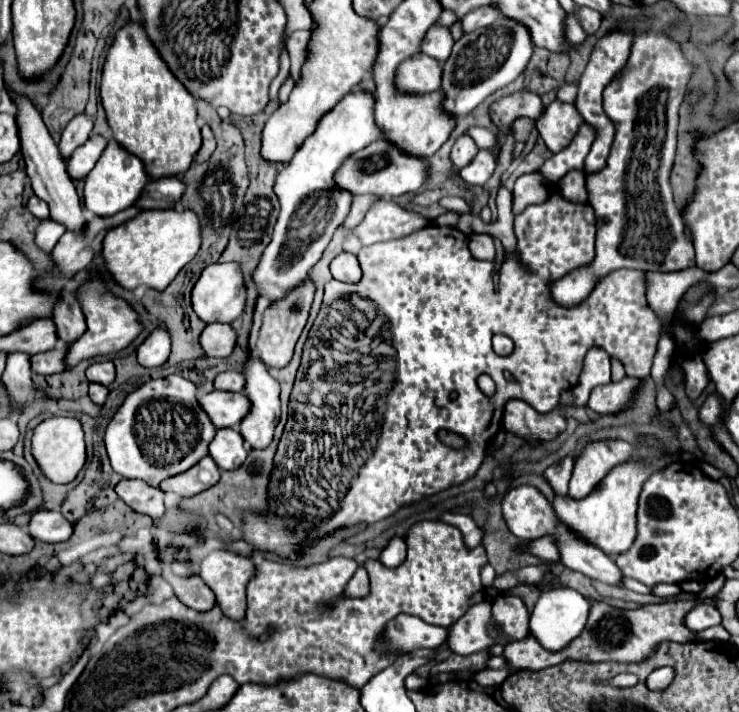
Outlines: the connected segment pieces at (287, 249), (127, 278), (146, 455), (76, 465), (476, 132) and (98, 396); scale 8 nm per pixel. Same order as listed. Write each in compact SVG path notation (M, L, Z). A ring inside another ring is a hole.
M358 90L356 94L348 94L332 112L322 116L316 132L312 136L308 136L308 140L294 154L290 164L278 172L276 184L274 184L274 194L278 196L278 202L280 202L280 216L274 226L272 242L264 248L256 270L252 272L252 280L258 288L258 298L264 298L266 302L274 304L278 300L284 300L284 296L288 296L290 290L294 290L296 286L300 286L306 280L310 268L320 260L324 248L328 246L334 230L344 222L344 216L348 214L348 208L352 202L352 196L348 196L348 192L340 192L336 188L336 184L332 184L332 176L334 176L336 168L340 168L340 164L352 152L372 144L378 138L380 138L380 128L376 128L376 124L374 124L374 96Z
M144 210L134 220L112 228L102 244L102 258L114 282L126 290L148 286L164 290L200 250L200 224L184 210Z
M172 374L168 378L150 380L126 396L106 428L106 450L114 472L124 478L138 478L150 486L186 472L208 454L208 444L216 432L206 412L196 400L196 386Z
M52 416L40 422L34 428L32 436L32 456L42 470L42 474L54 484L68 484L76 478L80 468L86 462L86 446L84 446L84 432L78 420L66 416Z
M472 127L468 134L474 140L479 149L490 149L497 151L497 161L500 153L500 147L496 136L490 131L481 127Z
M90 384L90 398L102 406L106 402L106 396L108 396L108 388L102 386L102 384Z

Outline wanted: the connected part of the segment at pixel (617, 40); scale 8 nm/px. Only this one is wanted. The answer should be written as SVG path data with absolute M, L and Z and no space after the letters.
M620 26L614 28L612 32L608 32L606 36L598 38L592 54L590 54L590 62L580 78L580 88L578 88L578 96L576 96L576 110L580 112L580 116L584 118L584 122L592 124L598 132L592 148L590 148L590 154L586 156L584 160L584 170L586 172L600 172L604 166L606 166L606 158L610 154L610 146L612 146L612 140L614 140L614 124L610 122L610 118L604 114L604 108L602 108L602 92L604 88L610 84L610 80L626 66L628 62L628 56L630 56L630 48L632 48L632 32L630 30L622 30Z

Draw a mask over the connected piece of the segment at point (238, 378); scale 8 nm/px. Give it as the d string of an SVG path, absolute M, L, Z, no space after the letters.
M220 372L214 378L214 388L216 390L226 390L226 392L242 392L244 390L244 376L240 372Z

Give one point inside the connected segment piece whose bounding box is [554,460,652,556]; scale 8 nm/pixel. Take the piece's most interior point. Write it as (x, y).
(607, 519)

